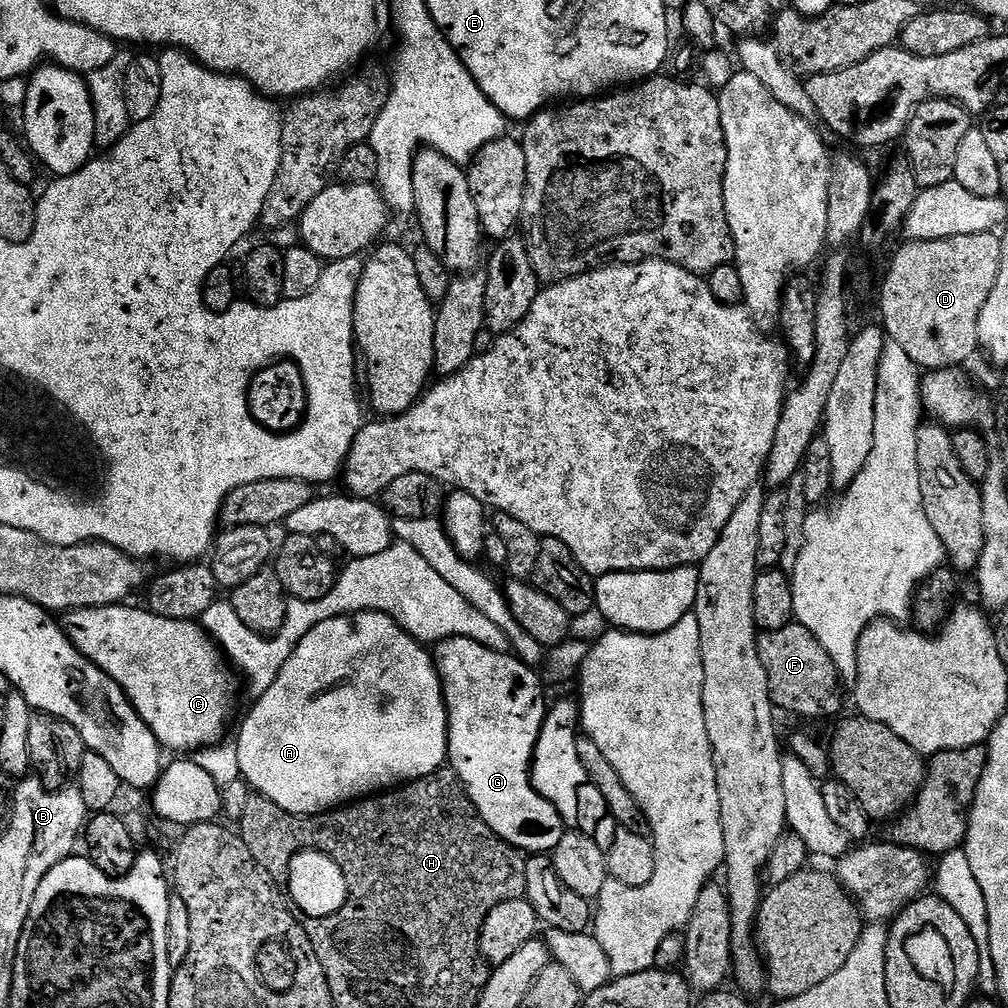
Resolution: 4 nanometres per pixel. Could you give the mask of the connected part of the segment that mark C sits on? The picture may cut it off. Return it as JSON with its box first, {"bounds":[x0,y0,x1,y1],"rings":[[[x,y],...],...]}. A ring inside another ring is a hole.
{"bounds":[63,604,236,754],"rings":[[[107,604],[105,608],[74,610],[63,617],[64,633],[82,655],[118,682],[120,689],[128,695],[128,703],[134,706],[142,722],[146,722],[161,749],[173,748],[176,754],[192,754],[221,743],[236,704],[232,701],[234,672],[220,645],[195,620],[171,620],[144,606],[128,607]]]}

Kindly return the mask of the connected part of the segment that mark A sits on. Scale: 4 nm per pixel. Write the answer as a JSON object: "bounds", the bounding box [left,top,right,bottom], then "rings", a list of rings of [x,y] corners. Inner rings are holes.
{"bounds":[234,612,448,816],"rings":[[[355,612],[352,616],[330,618],[314,626],[314,630],[310,630],[310,634],[298,642],[290,662],[282,666],[282,674],[278,674],[274,686],[270,686],[270,690],[259,696],[255,703],[240,728],[240,737],[234,740],[240,764],[239,775],[252,790],[295,816],[318,816],[385,790],[411,784],[414,780],[441,771],[448,760],[448,711],[444,705],[444,687],[440,685],[440,673],[433,653],[409,632],[402,630],[394,618],[381,612]]]}

